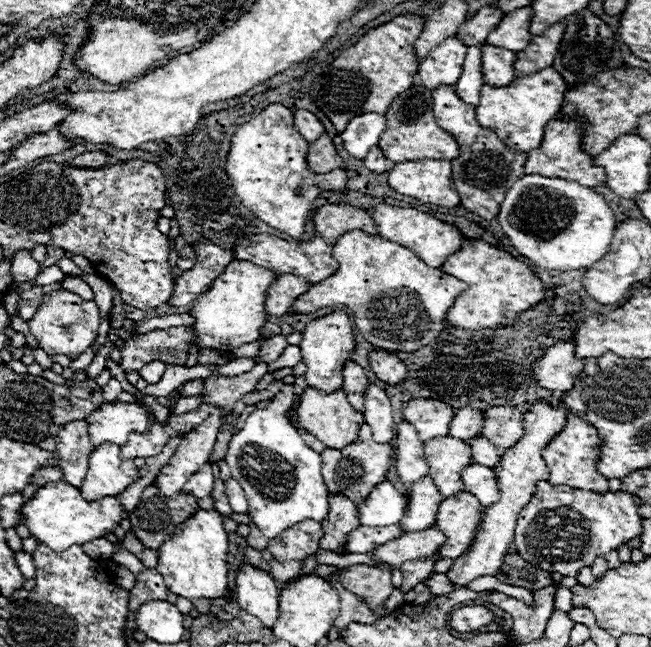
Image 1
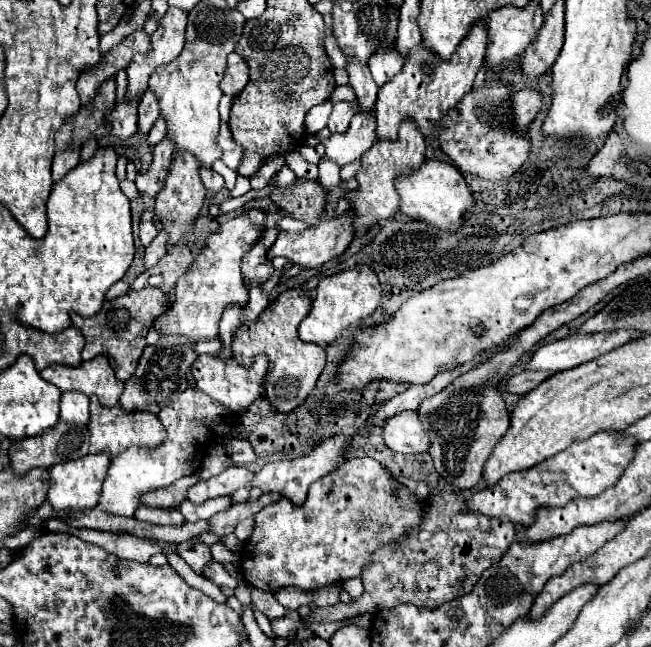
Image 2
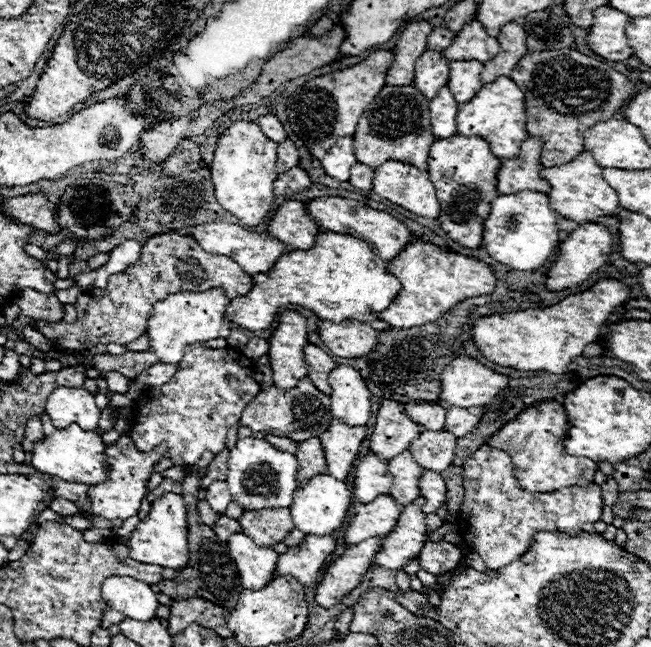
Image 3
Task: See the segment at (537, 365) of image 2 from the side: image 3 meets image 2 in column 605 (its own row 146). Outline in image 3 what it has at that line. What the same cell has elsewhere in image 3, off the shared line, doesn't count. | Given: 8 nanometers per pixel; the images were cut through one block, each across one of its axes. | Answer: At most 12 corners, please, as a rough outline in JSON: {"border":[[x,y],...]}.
{"border":[[354,138],[338,140],[320,160],[328,176],[348,180],[354,156]]}

